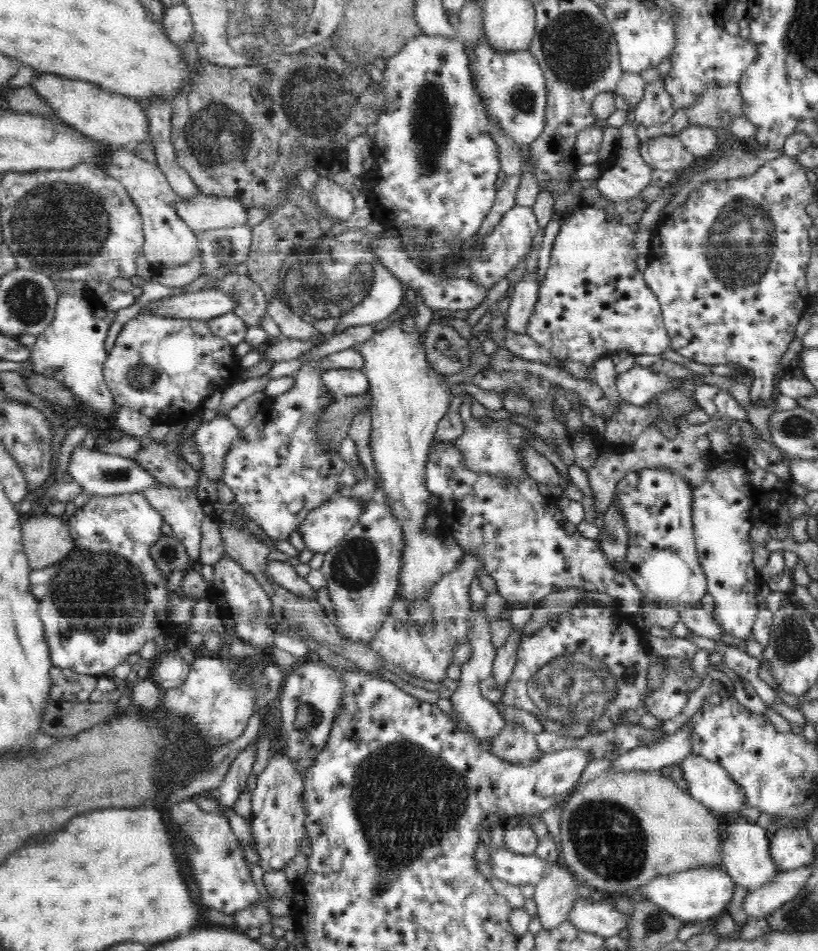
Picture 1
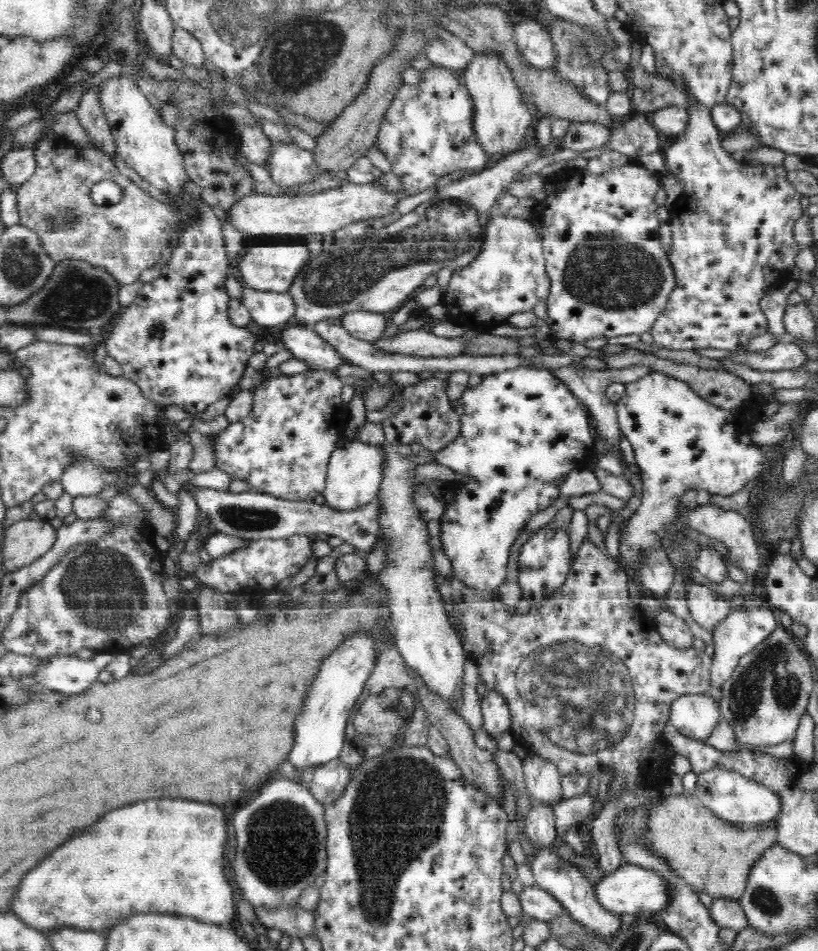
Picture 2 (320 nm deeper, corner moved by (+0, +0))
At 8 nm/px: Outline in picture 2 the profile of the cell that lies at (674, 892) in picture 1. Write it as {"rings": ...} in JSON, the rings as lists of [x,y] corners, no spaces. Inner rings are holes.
{"rings":[[[636,864],[621,865],[608,876],[603,875],[595,883],[594,892],[598,902],[606,910],[619,915],[635,914],[644,917],[660,913],[672,901],[672,886],[669,886],[669,879],[662,878],[656,870],[648,870]]]}

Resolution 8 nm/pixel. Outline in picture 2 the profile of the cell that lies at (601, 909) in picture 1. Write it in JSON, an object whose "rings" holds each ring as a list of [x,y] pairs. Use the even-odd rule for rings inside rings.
{"rings":[[[536,884],[524,887],[517,896],[523,912],[532,919],[549,921],[568,913],[551,892]]]}

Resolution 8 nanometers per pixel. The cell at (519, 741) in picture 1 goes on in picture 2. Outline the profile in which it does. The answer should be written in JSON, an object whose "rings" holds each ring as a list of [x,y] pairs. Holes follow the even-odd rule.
{"rings":[[[535,753],[522,759],[527,793],[542,802],[559,803],[562,796],[561,772],[555,764]]]}

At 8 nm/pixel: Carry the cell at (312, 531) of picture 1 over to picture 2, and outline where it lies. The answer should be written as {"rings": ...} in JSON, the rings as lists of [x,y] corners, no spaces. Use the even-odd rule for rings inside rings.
{"rings":[[[350,440],[334,450],[327,466],[327,480],[323,496],[326,505],[340,511],[360,508],[374,498],[378,498],[383,480],[384,457],[381,445],[372,445],[356,440]]]}

